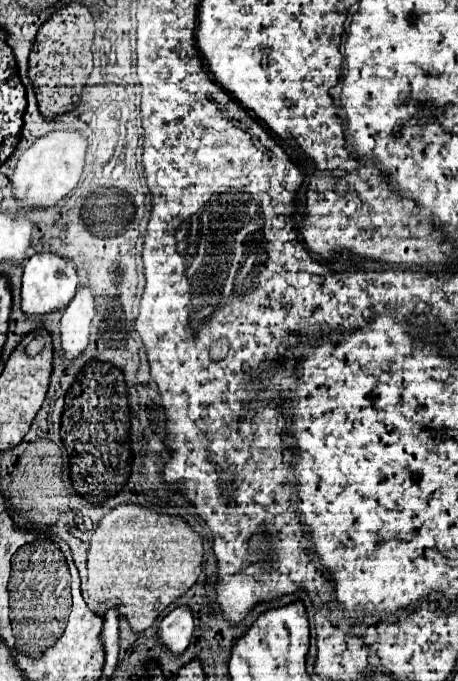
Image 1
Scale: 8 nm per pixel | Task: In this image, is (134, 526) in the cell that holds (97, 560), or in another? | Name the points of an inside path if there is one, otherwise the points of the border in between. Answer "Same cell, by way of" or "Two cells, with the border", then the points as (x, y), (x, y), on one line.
Same cell, by way of (113, 541)

